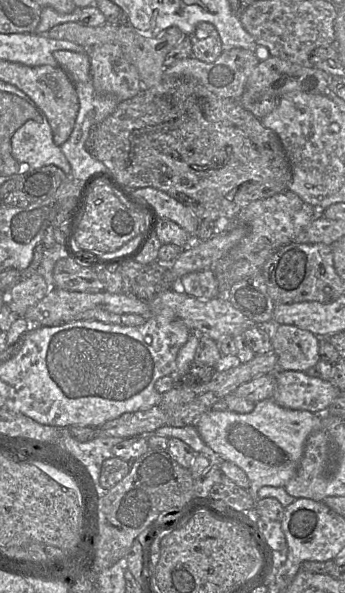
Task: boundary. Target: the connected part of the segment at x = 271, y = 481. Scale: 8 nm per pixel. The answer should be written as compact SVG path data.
M264 399L255 403L250 413L236 413L231 411L209 410L203 413L195 422L195 427L204 441L219 460L227 460L240 467L250 481L247 489L253 499L259 500L258 491L263 486L285 487L294 477L304 453L308 437L320 428L322 414L315 414L305 410L293 410L280 406L272 399Z

